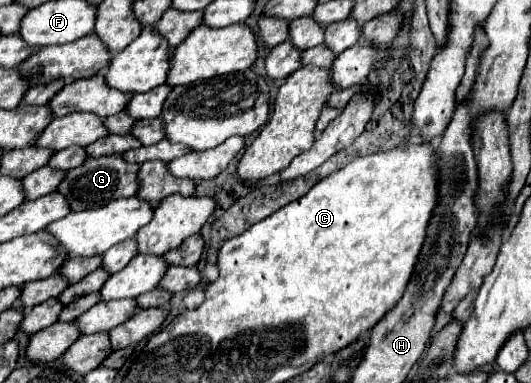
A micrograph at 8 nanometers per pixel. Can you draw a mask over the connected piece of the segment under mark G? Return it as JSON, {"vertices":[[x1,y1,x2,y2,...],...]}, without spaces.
{"vertices":[[104,155,98,159,88,159,84,165,68,171,68,175,60,183,58,191,68,199,72,211,94,209,94,207,108,203,112,199,136,195,136,191,140,187,140,183,136,183,136,171,138,169,140,169,140,165,128,163,120,155]]}

